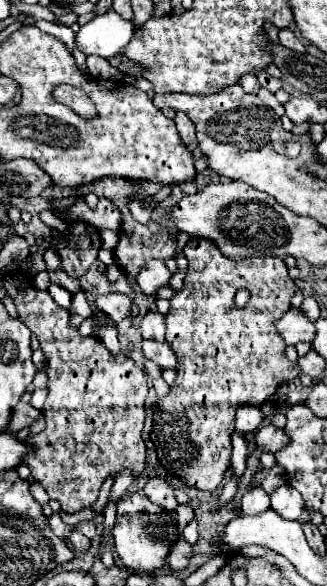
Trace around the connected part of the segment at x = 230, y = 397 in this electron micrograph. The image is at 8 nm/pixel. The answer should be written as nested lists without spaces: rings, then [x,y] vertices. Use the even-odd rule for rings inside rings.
[[[192,238],[188,240],[188,244],[184,246],[184,256],[188,258],[188,274],[184,278],[184,290],[174,294],[174,298],[170,300],[170,312],[166,314],[166,342],[168,346],[176,352],[178,356],[178,366],[176,366],[176,384],[174,384],[174,390],[170,390],[168,396],[164,398],[158,398],[154,402],[154,426],[152,426],[152,434],[150,434],[150,440],[158,440],[158,458],[160,462],[170,470],[170,472],[176,472],[178,476],[182,476],[186,480],[188,486],[194,486],[194,488],[200,488],[200,490],[216,490],[224,472],[228,470],[230,466],[230,452],[232,452],[232,444],[230,444],[230,434],[234,430],[234,414],[236,414],[236,406],[240,404],[254,404],[254,406],[260,406],[264,400],[268,400],[282,382],[292,382],[294,378],[300,376],[300,368],[296,362],[290,362],[286,356],[284,356],[284,340],[280,338],[280,334],[276,334],[276,322],[280,320],[280,316],[284,316],[284,312],[290,310],[290,300],[292,296],[300,290],[298,284],[288,276],[288,268],[286,264],[280,260],[280,258],[248,258],[248,260],[242,260],[242,262],[232,262],[228,260],[220,250],[218,246],[212,242],[212,240],[204,240],[204,238]],[[238,288],[248,288],[252,298],[250,302],[244,306],[244,308],[236,308],[234,304],[234,294]]]

